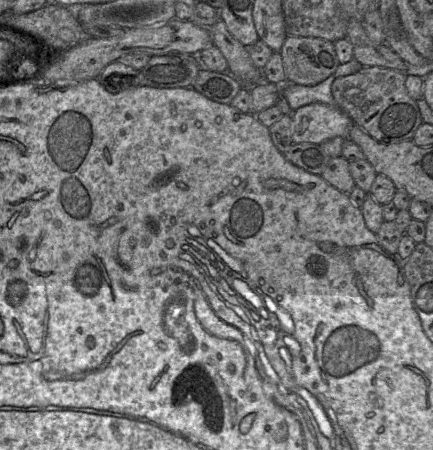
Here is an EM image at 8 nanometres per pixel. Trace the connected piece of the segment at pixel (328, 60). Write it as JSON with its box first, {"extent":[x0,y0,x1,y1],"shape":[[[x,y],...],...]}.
{"extent":[279,36,340,85],"shape":[[[287,36],[279,52],[287,83],[316,85],[340,65],[334,42],[323,38]]]}

